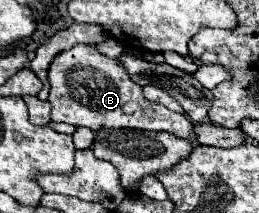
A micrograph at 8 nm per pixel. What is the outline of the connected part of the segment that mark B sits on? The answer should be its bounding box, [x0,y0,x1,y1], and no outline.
[48,44,194,142]

